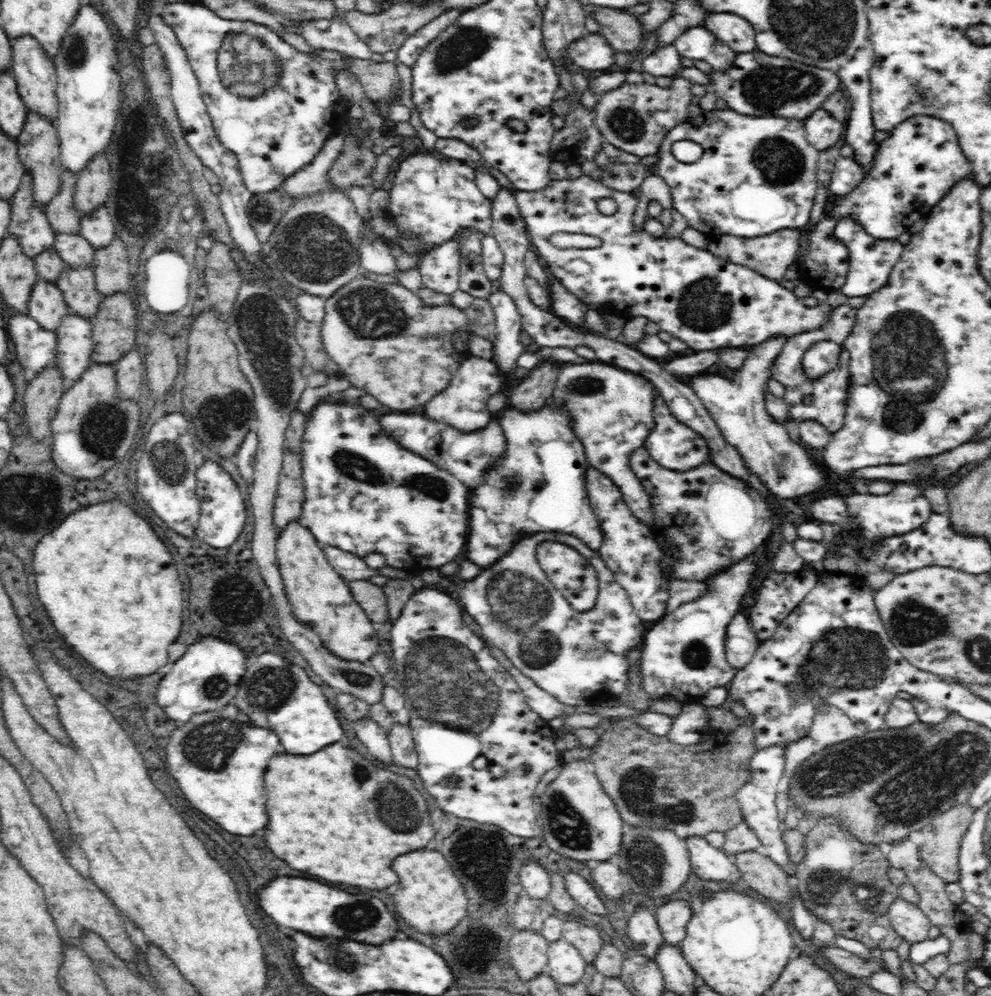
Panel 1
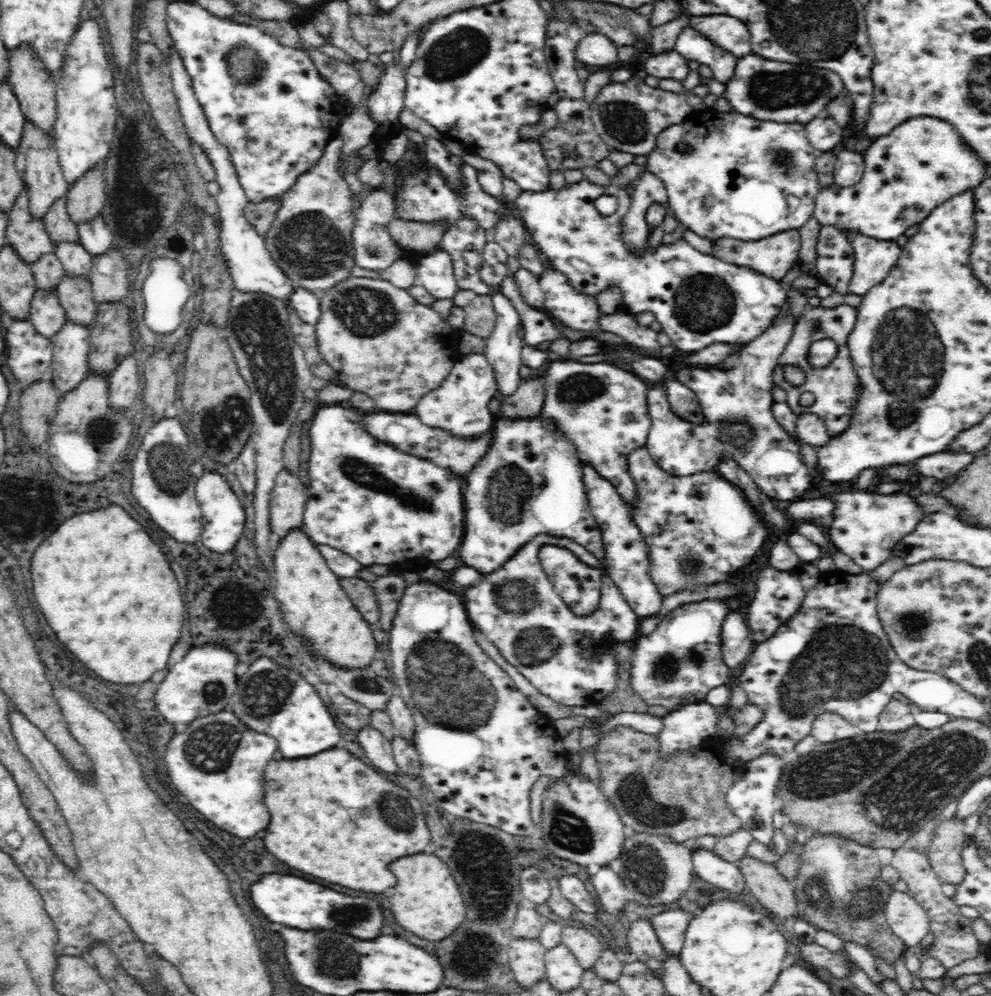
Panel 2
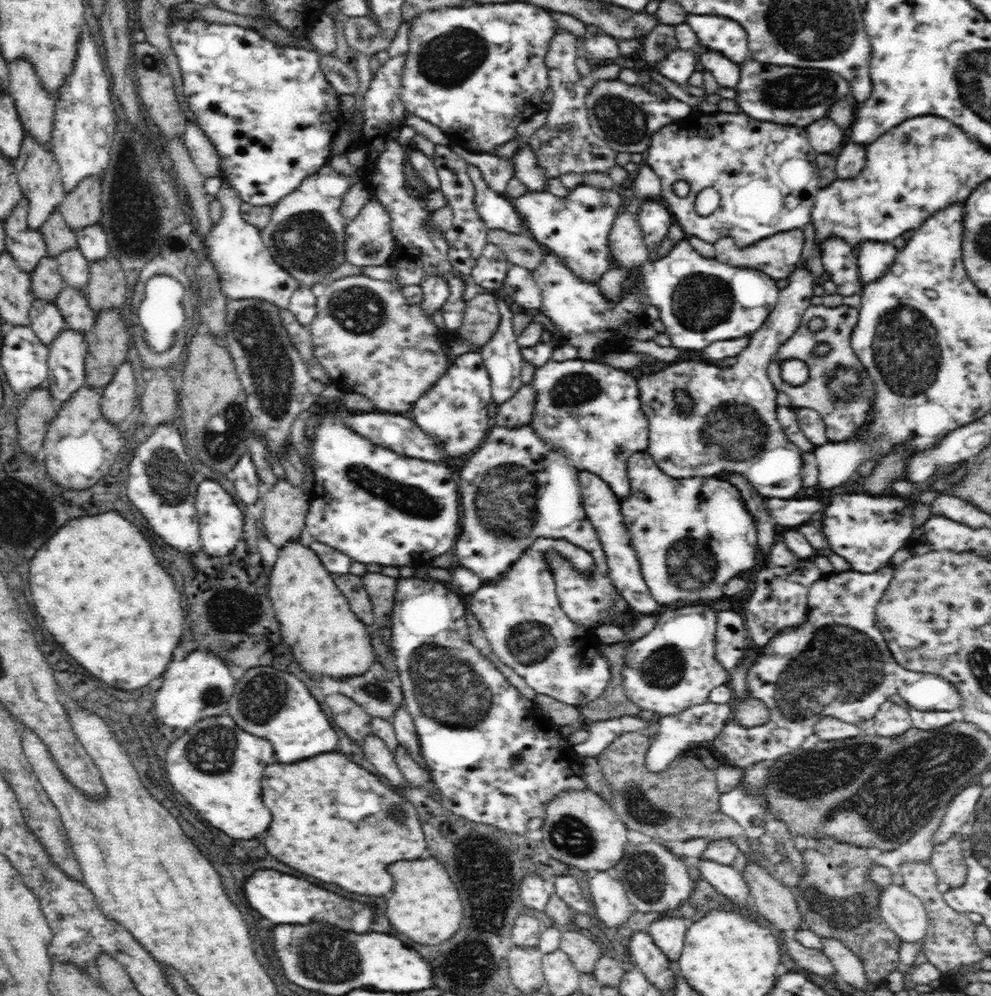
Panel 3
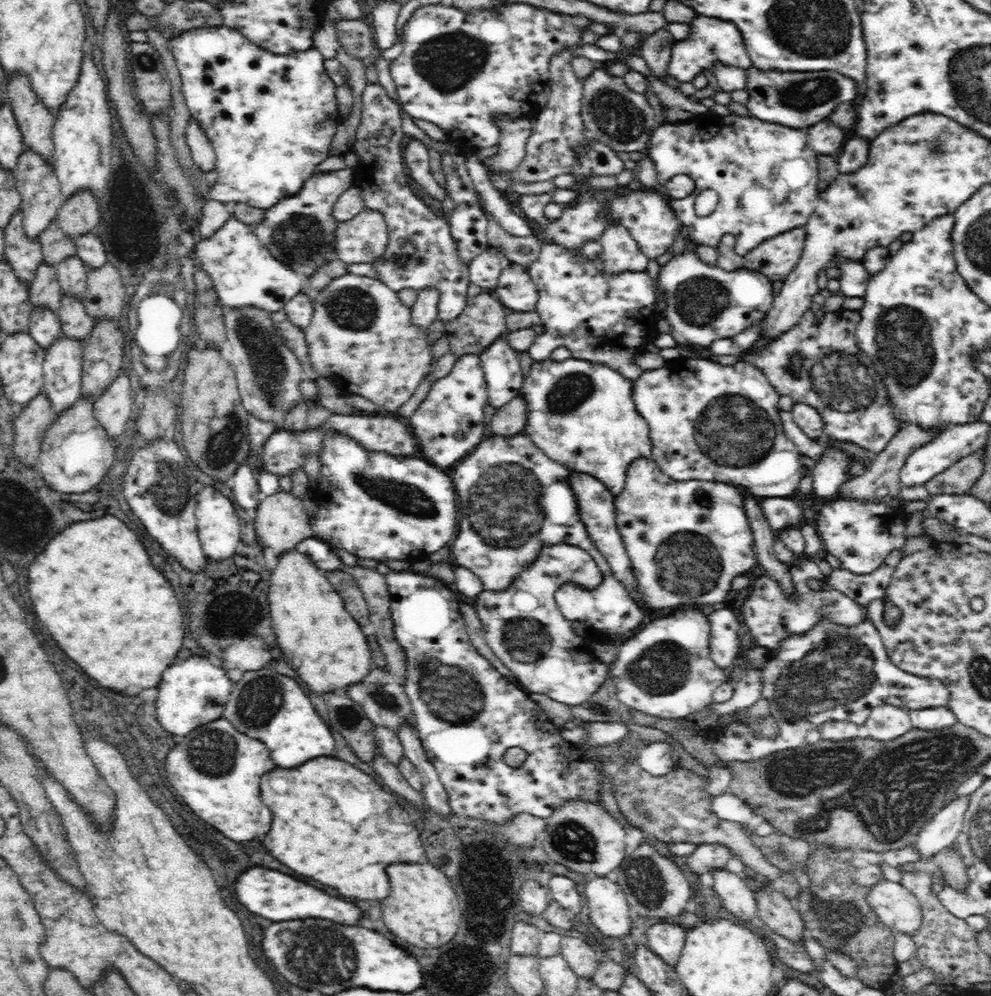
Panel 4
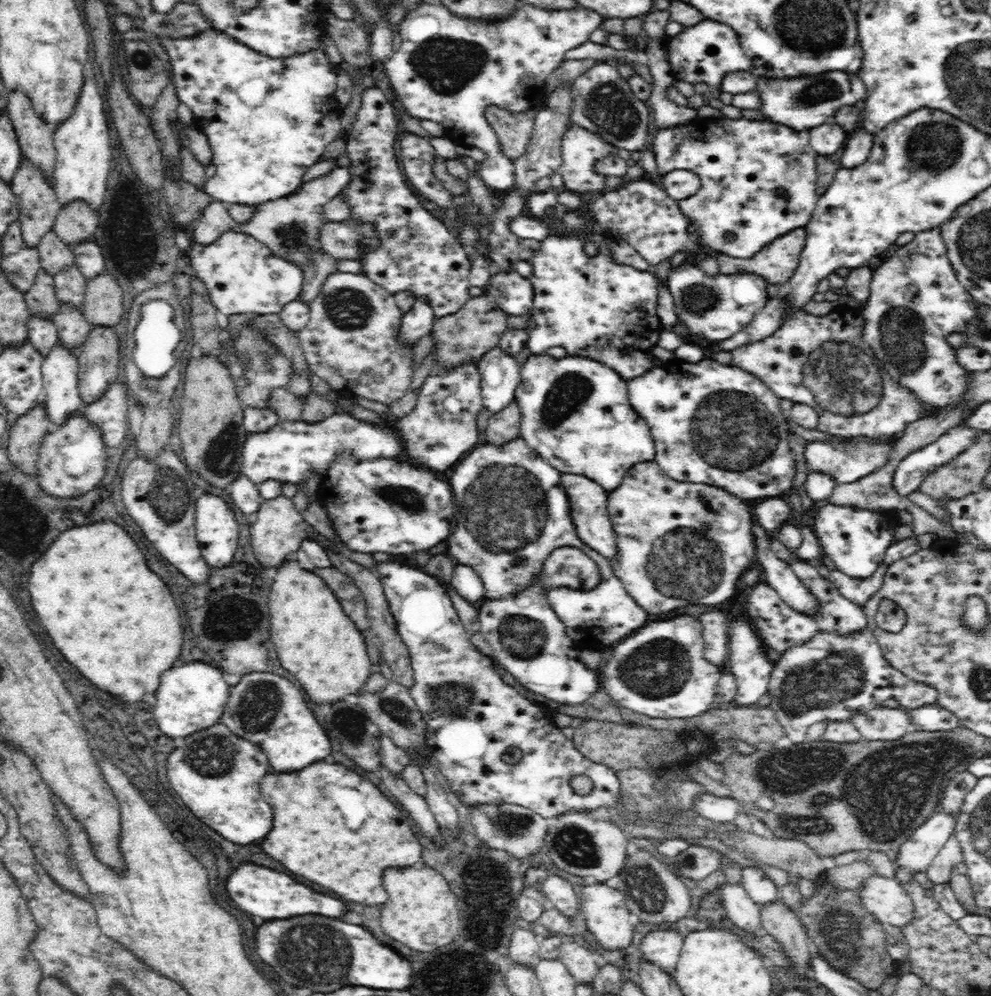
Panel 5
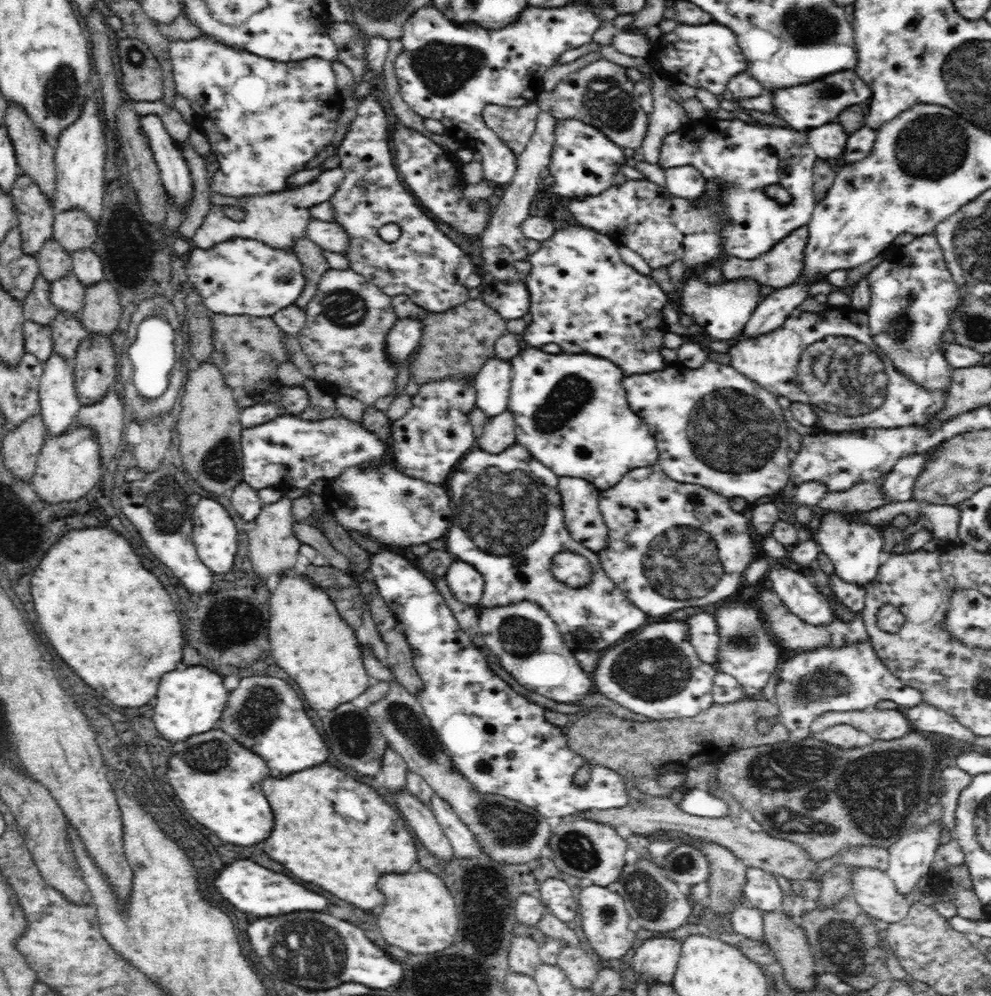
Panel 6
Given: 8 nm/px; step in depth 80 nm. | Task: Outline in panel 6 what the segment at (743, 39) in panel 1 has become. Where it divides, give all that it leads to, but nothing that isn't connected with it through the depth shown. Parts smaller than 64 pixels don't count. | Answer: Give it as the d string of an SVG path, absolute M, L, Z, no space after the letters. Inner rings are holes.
M716 22L699 23L698 26L677 23L672 32L662 33L651 43L645 59L651 67L651 74L658 65L672 86L686 84L722 95L728 82L749 68L748 59L741 49L737 36L728 26Z

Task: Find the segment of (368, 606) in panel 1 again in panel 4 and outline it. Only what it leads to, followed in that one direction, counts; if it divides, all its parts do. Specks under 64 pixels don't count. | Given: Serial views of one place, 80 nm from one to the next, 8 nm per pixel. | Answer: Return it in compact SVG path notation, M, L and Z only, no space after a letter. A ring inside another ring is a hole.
M334 570L333 573L332 571L327 571L326 576L329 578L329 582L333 584L334 590L337 590L338 594L344 599L346 611L361 626L370 624L369 607L367 606L365 595L354 576L344 573L343 570Z

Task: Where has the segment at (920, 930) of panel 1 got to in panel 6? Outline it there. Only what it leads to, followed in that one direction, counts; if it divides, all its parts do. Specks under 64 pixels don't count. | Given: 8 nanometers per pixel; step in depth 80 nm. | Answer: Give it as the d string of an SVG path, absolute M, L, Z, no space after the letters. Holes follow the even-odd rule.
M859 867L851 872L849 878L858 904L864 914L890 925L898 924L909 913L910 904L906 897L898 894L892 879L886 872L878 869Z

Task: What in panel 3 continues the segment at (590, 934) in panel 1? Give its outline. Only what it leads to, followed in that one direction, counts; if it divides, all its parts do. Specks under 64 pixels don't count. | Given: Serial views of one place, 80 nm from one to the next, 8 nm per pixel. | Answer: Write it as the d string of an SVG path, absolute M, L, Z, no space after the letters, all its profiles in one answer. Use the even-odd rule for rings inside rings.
M565 931L561 933L559 948L569 955L570 960L581 974L593 974L604 946L598 939L580 932Z

